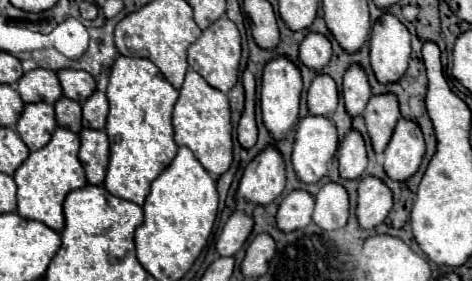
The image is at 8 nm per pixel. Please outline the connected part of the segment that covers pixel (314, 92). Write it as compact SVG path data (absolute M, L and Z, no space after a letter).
M317 74L307 90L309 112L317 116L331 116L337 108L337 100L339 92L335 80L327 74Z

